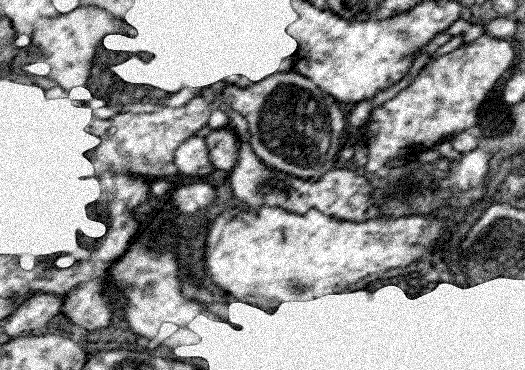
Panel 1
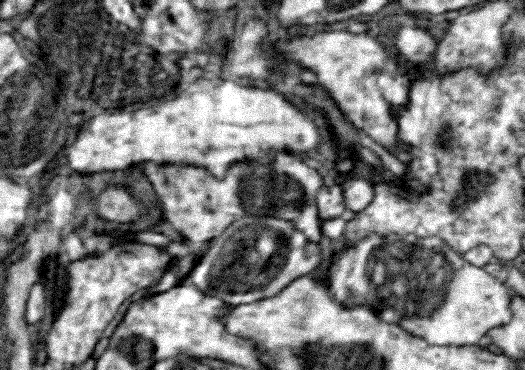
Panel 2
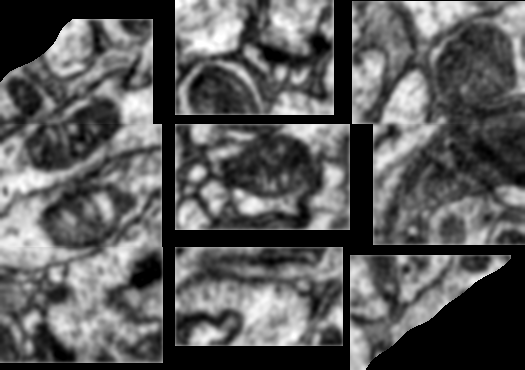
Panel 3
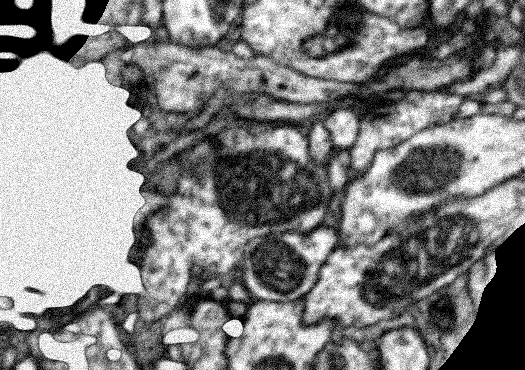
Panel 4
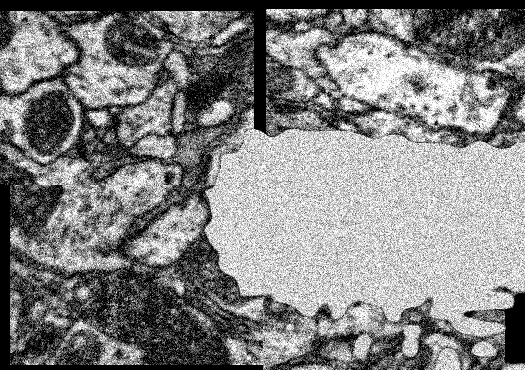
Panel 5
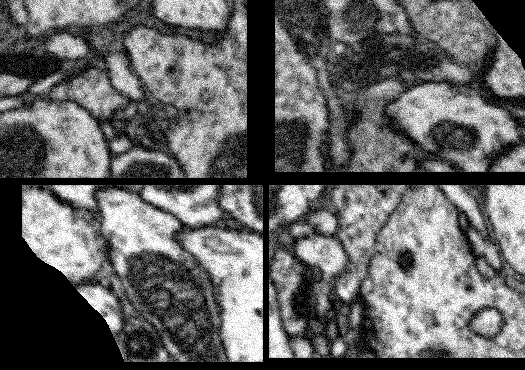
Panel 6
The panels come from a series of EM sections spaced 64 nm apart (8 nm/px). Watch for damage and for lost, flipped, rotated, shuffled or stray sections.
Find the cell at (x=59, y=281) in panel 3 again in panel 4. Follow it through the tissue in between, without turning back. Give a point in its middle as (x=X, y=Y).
(x=469, y=107)

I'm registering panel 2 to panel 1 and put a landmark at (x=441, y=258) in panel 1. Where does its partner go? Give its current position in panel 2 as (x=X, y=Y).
(x=77, y=124)

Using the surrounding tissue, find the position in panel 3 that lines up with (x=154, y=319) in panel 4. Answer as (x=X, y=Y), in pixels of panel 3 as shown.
(x=371, y=41)

